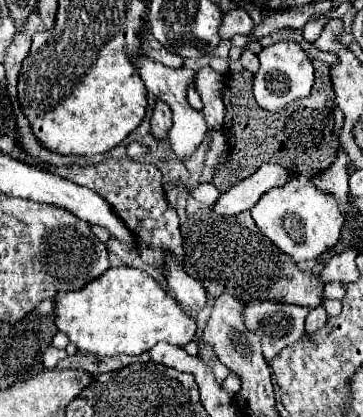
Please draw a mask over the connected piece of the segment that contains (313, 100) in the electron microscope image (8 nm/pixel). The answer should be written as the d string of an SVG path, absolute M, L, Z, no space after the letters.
M314 59L312 65L316 71L316 81L310 97L304 97L302 101L292 101L290 105L286 105L286 111L282 109L282 113L266 113L266 109L256 105L252 95L252 75L246 69L238 73L230 71L226 75L222 91L226 117L222 131L230 141L232 163L240 165L240 171L234 175L234 183L250 177L264 163L278 163L288 169L288 173L306 177L324 173L334 163L338 143L332 137L334 89L330 83L330 67L320 59Z

